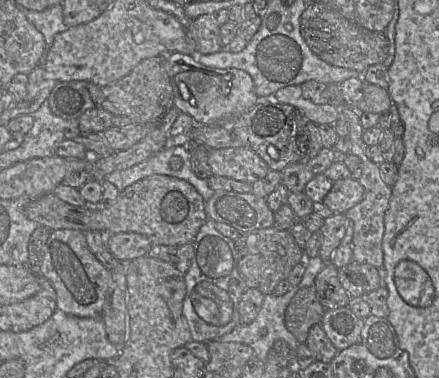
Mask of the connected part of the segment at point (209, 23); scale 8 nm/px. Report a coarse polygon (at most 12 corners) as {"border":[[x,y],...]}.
{"border":[[203,14],[186,23],[196,52],[223,49],[214,15]]}

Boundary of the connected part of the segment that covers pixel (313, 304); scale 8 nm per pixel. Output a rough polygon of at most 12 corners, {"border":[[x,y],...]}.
{"border":[[314,286],[301,288],[285,310],[299,344],[325,311]]}

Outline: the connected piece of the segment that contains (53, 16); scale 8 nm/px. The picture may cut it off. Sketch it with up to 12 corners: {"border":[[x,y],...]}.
{"border":[[63,6],[40,12],[19,9],[44,36],[45,47],[38,63],[44,69],[55,35],[68,28]]}

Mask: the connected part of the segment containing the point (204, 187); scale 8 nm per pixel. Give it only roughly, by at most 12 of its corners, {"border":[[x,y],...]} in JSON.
{"border":[[171,143],[104,180],[122,191],[151,175],[185,180],[205,202],[214,192],[192,171],[188,150]]}

